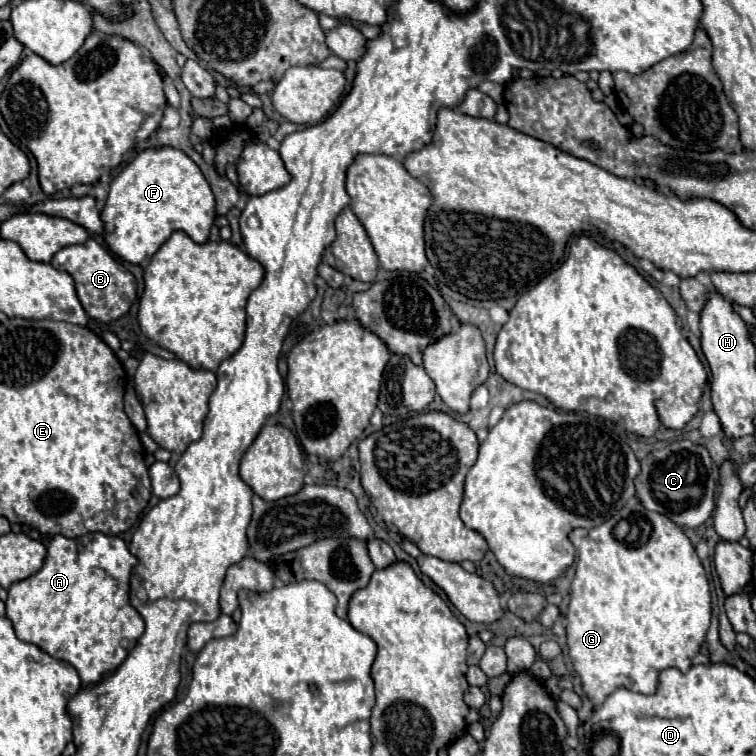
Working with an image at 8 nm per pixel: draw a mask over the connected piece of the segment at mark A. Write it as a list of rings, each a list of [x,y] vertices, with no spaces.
[[[92,532],[80,538],[54,536],[48,544],[48,554],[44,566],[26,580],[14,582],[8,588],[6,618],[14,624],[16,636],[24,642],[40,646],[44,652],[56,660],[64,660],[78,670],[84,686],[102,680],[104,672],[114,670],[128,652],[136,646],[136,640],[144,632],[142,616],[130,604],[130,574],[136,566],[136,556],[128,552],[128,546],[118,536],[106,536],[102,532]]]

